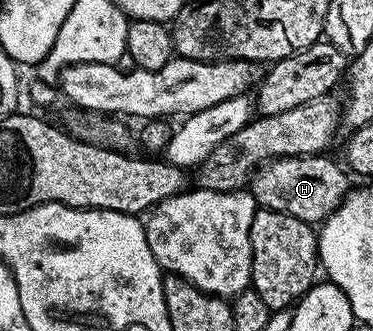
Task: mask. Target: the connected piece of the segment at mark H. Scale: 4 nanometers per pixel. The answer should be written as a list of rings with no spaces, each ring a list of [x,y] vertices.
[[[298,155],[296,159],[270,159],[251,176],[251,194],[262,208],[282,211],[310,225],[320,225],[341,206],[347,194],[347,171],[340,162],[332,163],[320,155]]]

